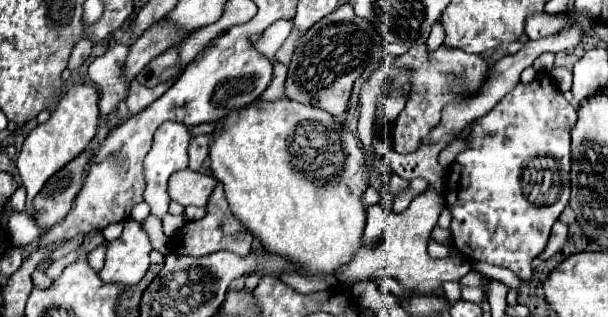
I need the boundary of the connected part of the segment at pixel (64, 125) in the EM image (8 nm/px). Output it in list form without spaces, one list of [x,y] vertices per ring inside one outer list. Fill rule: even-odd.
[[[77,83],[73,85],[59,101],[57,109],[51,113],[49,121],[37,125],[23,143],[23,149],[17,157],[17,169],[21,175],[21,183],[27,189],[27,213],[31,211],[33,197],[41,191],[45,181],[57,173],[61,167],[65,167],[73,157],[81,155],[91,139],[97,133],[97,121],[99,121],[99,93],[95,87]]]

